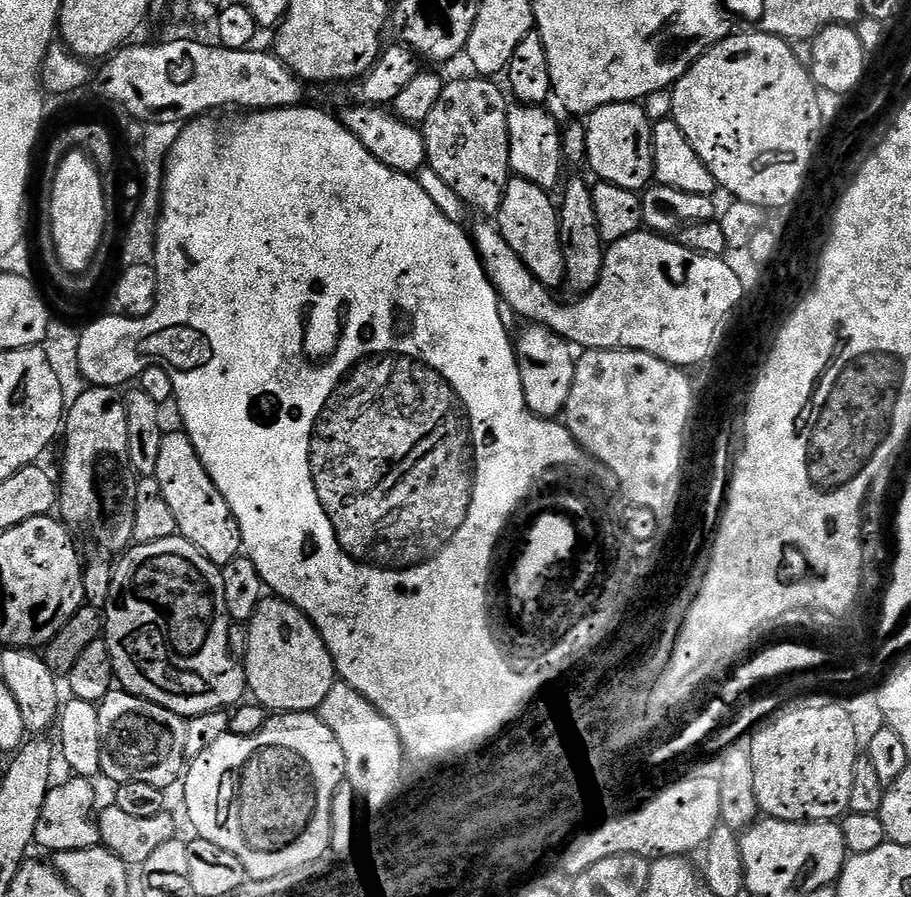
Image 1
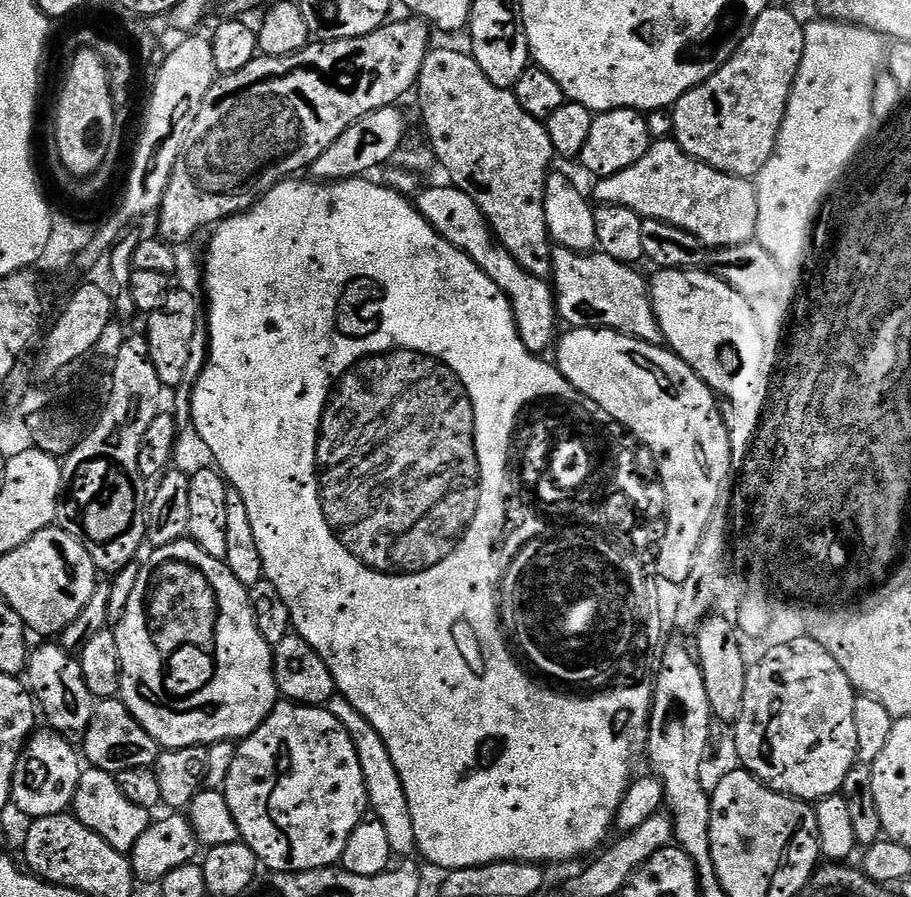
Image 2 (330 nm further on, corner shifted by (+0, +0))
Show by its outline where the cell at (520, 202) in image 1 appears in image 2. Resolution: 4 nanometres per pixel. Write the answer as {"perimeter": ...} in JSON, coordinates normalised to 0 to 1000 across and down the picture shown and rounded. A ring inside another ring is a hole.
{"perimeter":[[[607,275],[604,312],[608,318],[610,347],[614,356],[618,360],[620,357],[623,363],[628,366],[664,366],[665,368],[682,370],[688,375],[697,375],[698,378],[710,384],[728,385],[729,373],[722,363],[722,355],[716,344],[712,313],[706,312],[698,302],[699,300],[695,295],[684,294],[662,283],[642,283]]]}

